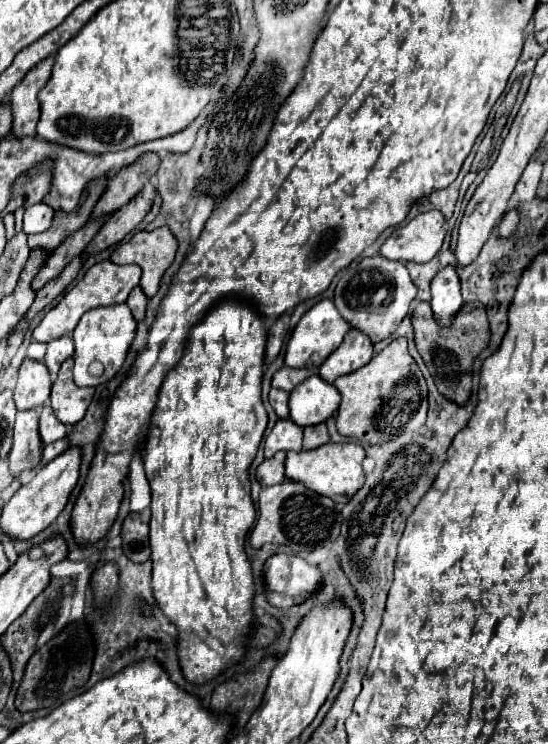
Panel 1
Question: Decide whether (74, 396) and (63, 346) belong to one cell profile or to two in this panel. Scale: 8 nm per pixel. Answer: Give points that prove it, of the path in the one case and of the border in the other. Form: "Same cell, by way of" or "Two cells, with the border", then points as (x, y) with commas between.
Two cells, with the border (53, 381), (56, 379), (59, 369), (61, 368), (61, 365), (69, 357), (72, 357)

